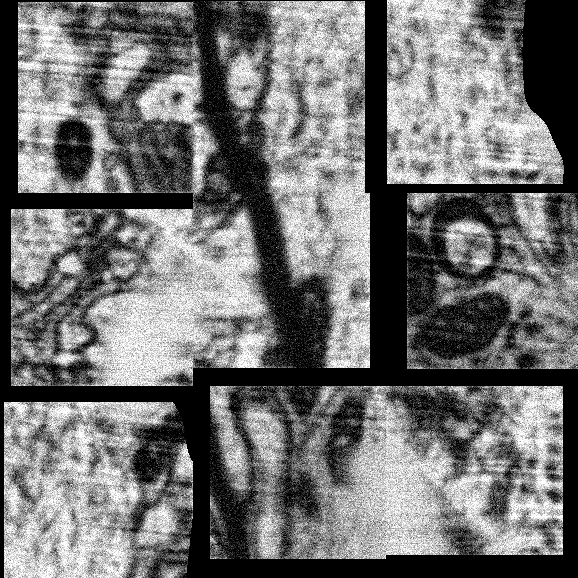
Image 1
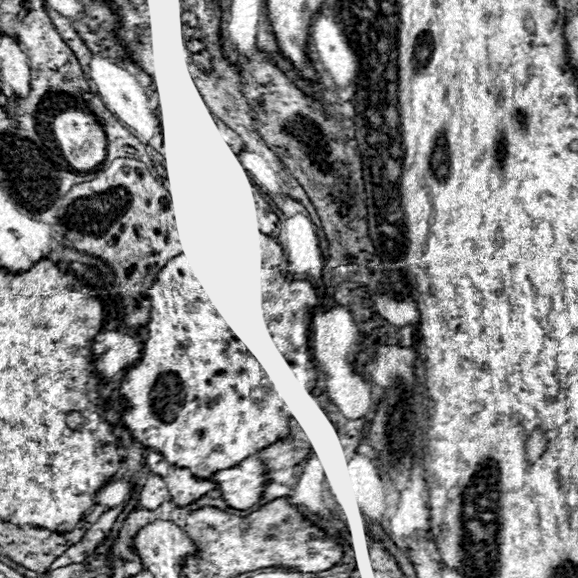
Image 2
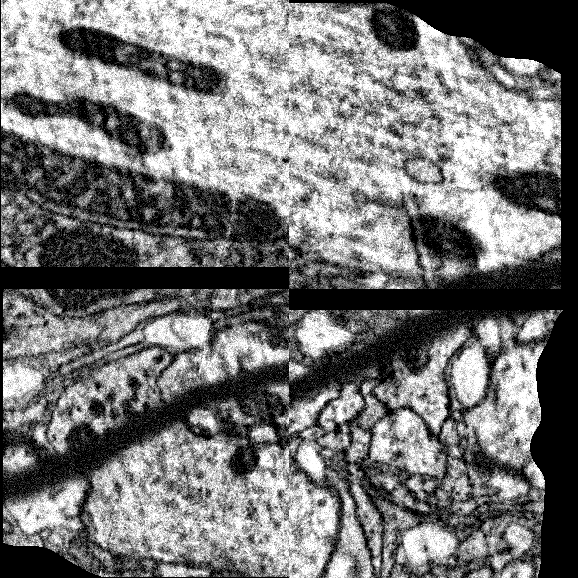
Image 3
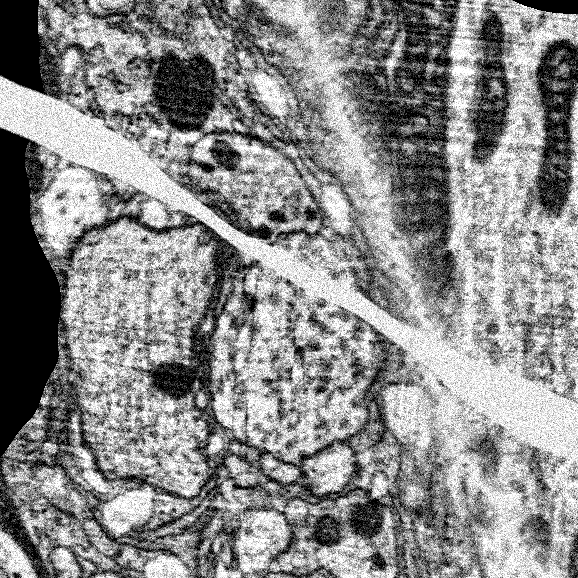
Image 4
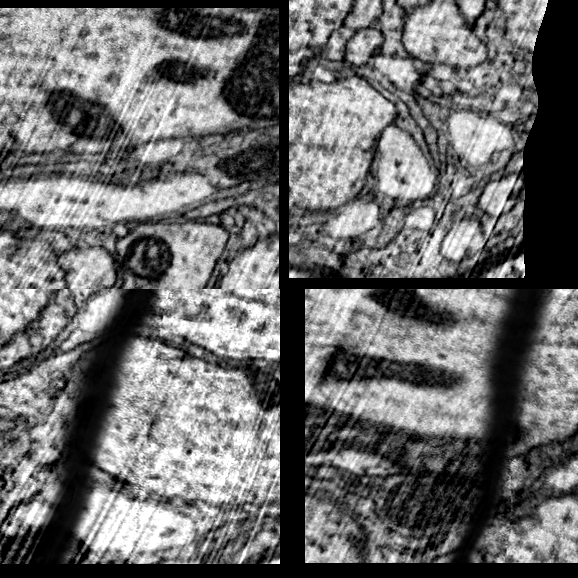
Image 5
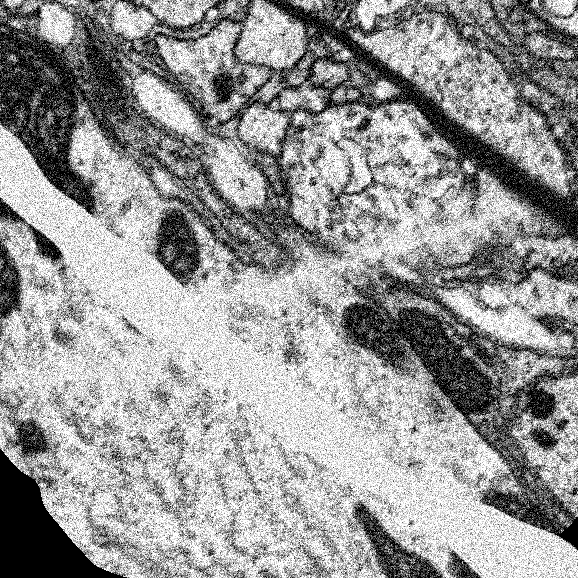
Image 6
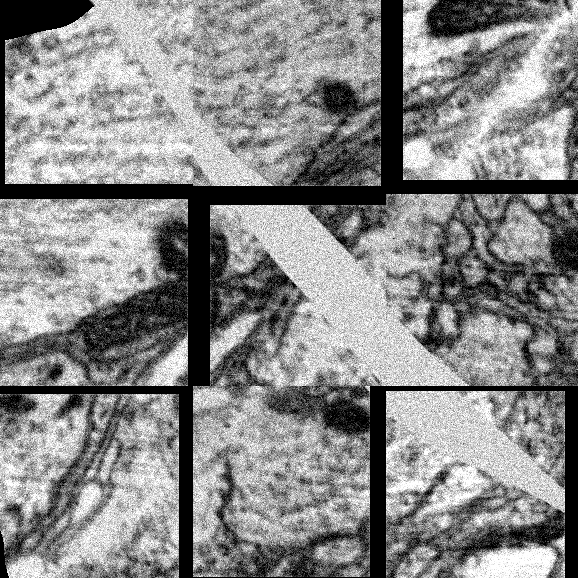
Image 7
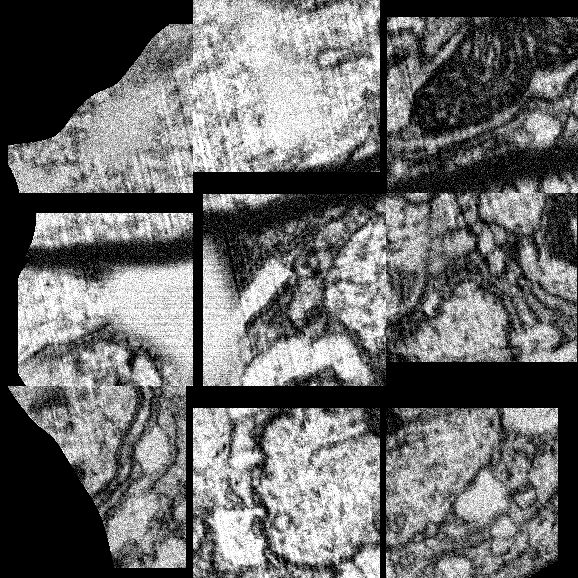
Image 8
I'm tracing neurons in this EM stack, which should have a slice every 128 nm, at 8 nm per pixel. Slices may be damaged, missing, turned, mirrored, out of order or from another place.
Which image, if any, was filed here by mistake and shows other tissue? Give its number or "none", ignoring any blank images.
none

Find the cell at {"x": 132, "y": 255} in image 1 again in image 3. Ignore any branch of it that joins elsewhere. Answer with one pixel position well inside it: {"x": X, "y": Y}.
{"x": 339, "y": 440}

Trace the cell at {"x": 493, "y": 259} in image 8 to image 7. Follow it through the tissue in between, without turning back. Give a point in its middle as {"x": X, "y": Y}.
{"x": 517, "y": 283}

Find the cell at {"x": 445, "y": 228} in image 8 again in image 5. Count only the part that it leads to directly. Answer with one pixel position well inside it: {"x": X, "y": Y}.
{"x": 369, "y": 7}

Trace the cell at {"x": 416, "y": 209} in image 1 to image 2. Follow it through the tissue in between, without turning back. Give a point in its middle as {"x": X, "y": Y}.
{"x": 12, "y": 66}

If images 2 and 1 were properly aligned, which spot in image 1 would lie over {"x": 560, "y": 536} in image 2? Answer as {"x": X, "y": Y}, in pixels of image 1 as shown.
{"x": 31, "y": 562}

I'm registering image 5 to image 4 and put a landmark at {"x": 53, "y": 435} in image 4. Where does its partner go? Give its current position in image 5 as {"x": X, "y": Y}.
{"x": 321, "y": 253}

